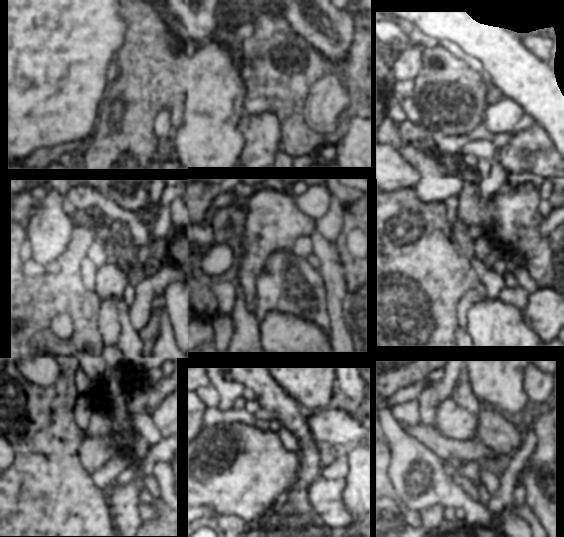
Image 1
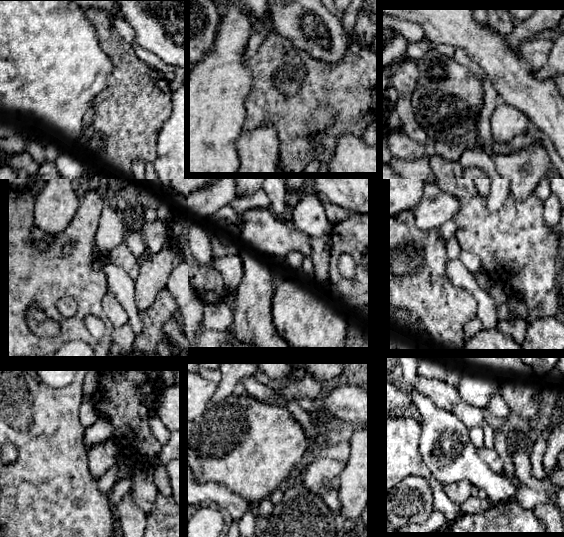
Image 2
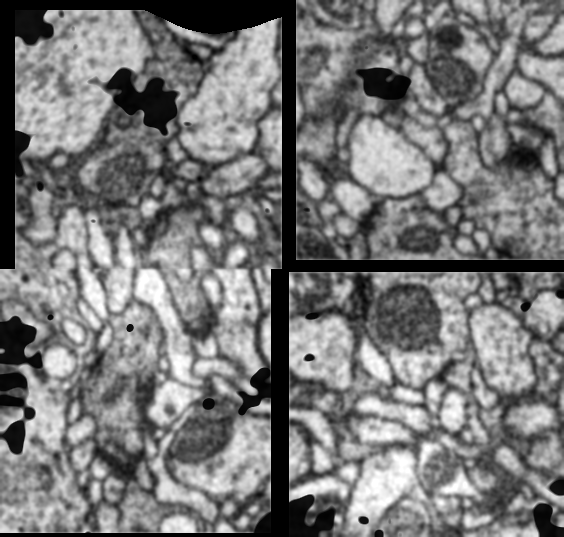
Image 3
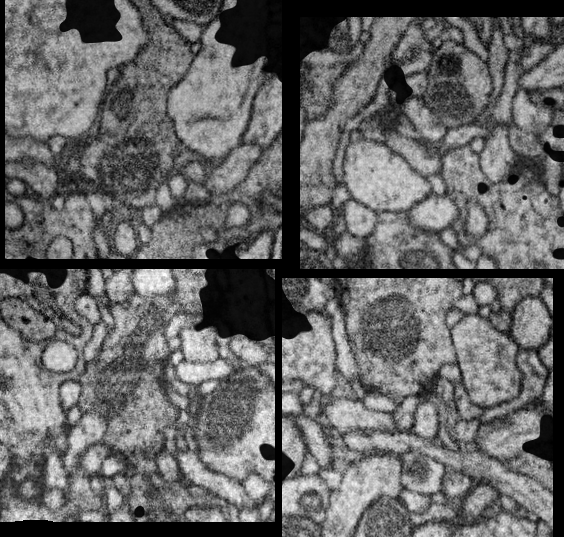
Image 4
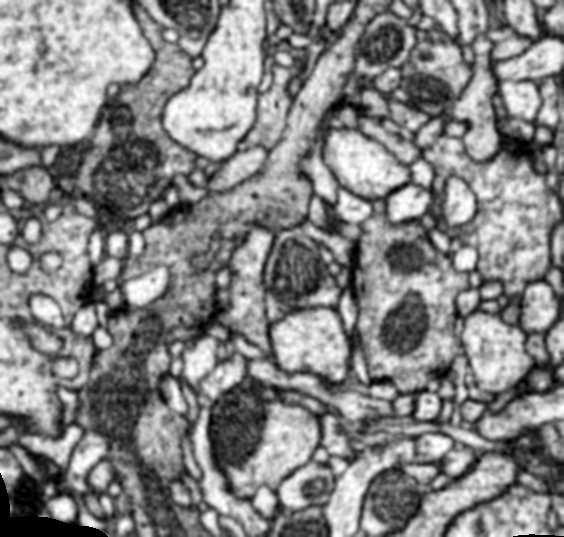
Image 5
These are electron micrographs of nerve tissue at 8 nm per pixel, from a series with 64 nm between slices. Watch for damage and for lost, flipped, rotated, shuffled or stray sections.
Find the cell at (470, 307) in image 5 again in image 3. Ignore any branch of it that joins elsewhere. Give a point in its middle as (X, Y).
(488, 291)

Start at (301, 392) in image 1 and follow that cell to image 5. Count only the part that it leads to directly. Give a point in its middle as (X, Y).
(309, 343)

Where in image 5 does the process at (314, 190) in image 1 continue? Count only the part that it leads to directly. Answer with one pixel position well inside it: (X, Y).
(350, 208)

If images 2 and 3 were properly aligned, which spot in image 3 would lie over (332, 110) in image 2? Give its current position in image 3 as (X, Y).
(358, 90)

